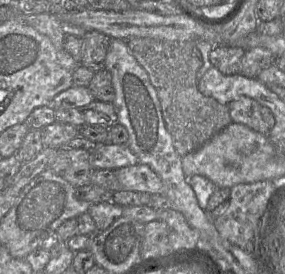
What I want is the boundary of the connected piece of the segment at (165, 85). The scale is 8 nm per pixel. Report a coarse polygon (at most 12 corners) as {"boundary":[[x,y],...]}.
{"boundary":[[126,41],[181,157],[232,123],[204,96],[197,41]]}

